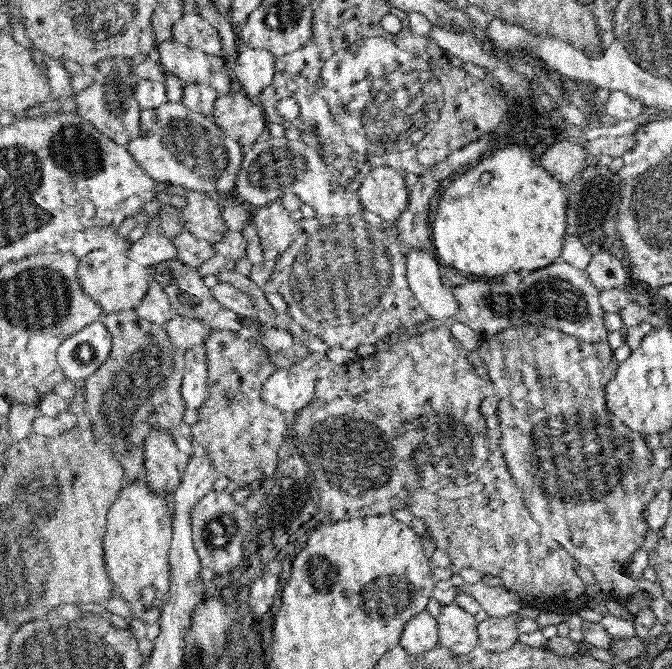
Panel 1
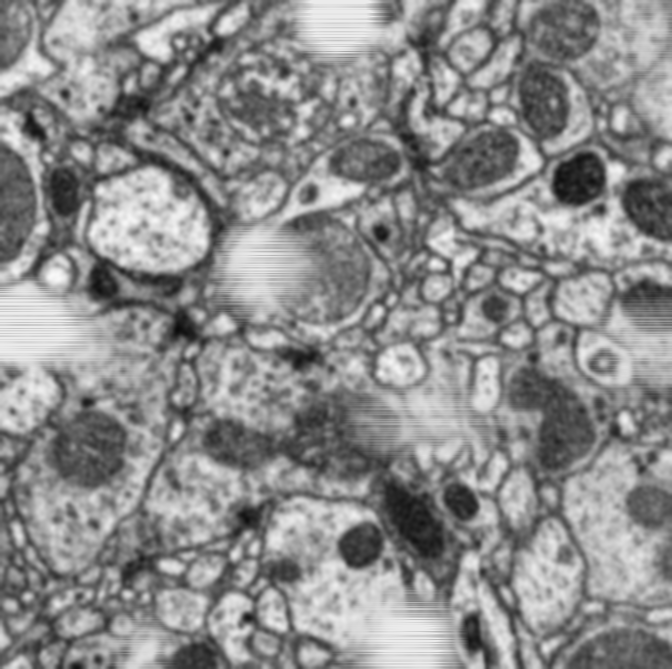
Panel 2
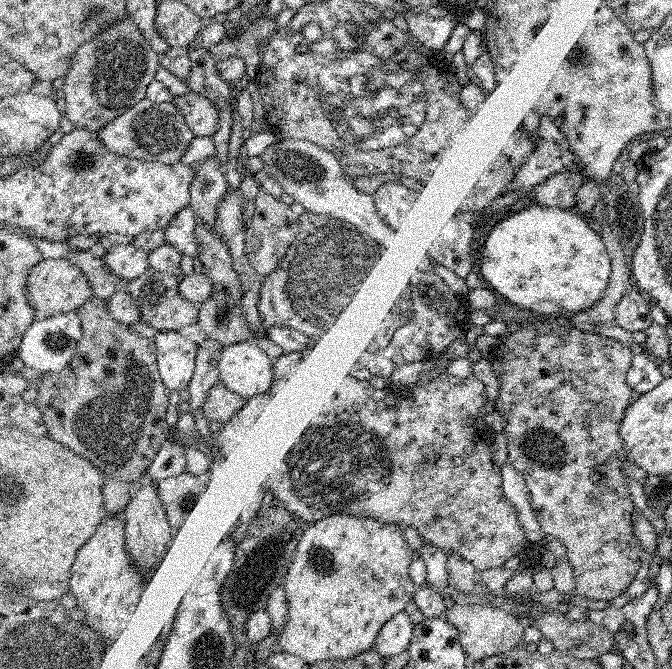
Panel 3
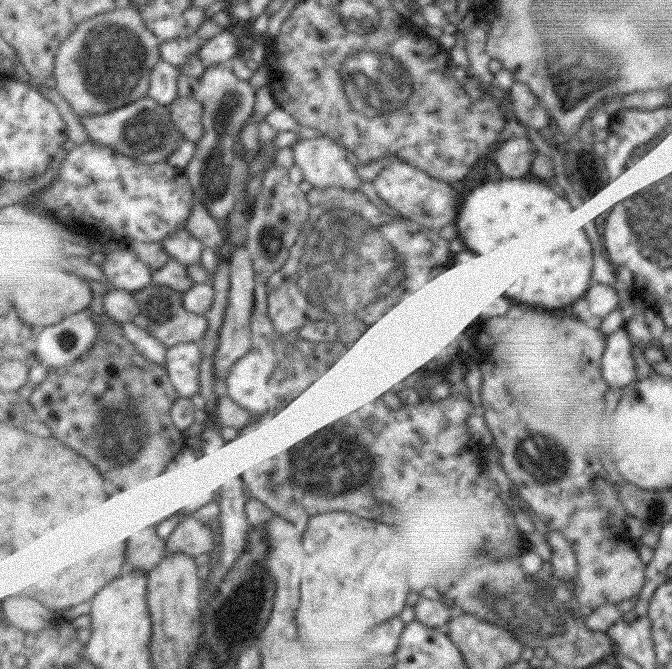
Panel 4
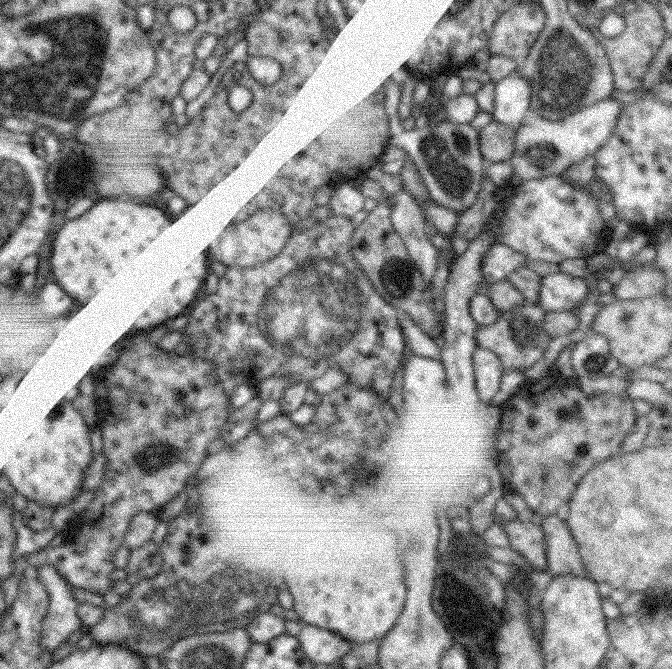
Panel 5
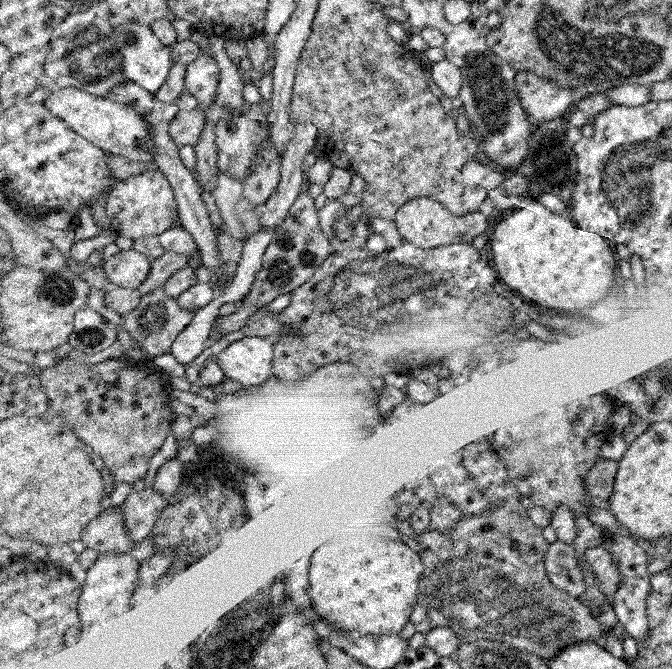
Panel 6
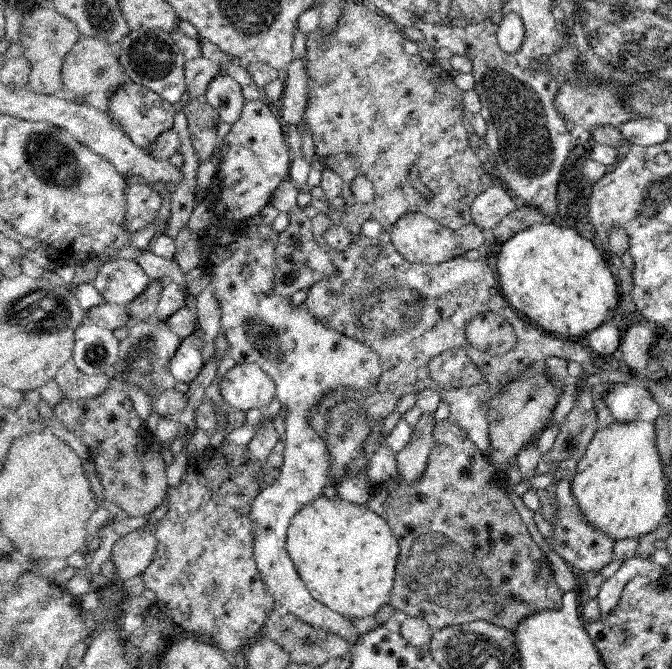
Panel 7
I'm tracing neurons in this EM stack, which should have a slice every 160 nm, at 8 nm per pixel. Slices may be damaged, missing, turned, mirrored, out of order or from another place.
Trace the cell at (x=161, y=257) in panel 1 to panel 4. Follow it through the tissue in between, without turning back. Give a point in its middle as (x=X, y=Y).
(x=126, y=270)

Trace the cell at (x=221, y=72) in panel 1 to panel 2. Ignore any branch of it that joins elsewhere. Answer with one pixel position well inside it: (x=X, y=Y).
(x=496, y=70)

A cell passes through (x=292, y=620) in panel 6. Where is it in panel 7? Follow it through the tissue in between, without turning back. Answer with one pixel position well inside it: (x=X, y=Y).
(x=269, y=661)

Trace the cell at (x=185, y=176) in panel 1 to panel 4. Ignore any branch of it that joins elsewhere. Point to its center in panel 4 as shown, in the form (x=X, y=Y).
(x=145, y=130)

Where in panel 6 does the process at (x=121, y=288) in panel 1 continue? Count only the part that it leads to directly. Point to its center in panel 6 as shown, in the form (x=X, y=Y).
(x=40, y=305)

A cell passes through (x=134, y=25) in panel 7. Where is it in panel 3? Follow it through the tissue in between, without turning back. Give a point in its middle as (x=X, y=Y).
(x=180, y=26)

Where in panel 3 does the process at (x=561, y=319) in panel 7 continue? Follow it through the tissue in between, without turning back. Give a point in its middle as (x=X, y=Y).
(x=545, y=262)

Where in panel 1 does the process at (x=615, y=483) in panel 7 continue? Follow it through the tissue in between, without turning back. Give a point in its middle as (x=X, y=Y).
(x=660, y=379)

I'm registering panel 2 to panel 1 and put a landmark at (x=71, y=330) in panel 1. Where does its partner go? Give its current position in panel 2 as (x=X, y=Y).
(x=614, y=336)

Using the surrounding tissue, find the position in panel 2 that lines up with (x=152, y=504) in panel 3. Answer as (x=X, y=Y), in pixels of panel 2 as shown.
(x=509, y=526)

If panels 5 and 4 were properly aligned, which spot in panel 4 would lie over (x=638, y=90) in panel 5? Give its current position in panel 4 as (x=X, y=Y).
(x=28, y=82)

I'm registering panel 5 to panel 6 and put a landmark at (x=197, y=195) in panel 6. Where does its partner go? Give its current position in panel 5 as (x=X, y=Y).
(x=492, y=209)

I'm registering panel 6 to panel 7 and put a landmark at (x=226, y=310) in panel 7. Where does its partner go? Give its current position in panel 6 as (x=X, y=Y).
(x=230, y=297)

